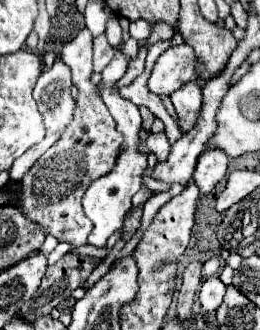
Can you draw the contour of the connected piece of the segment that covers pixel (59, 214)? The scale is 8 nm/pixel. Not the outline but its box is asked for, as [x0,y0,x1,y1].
[18,28,124,248]

